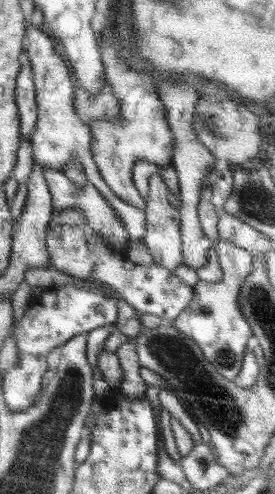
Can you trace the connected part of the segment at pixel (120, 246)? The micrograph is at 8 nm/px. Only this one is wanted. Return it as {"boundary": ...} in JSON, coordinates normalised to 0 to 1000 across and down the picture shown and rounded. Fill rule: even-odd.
{"boundary":[[[160,340],[156,358],[178,377],[196,425],[295,425],[313,439],[316,455],[375,478],[400,504],[433,510],[458,510],[469,504],[473,482],[465,468],[451,462],[440,445],[425,441],[425,433],[411,427],[411,421],[396,417],[389,405],[335,370],[316,372],[309,383],[302,383],[302,379],[273,374],[229,346],[189,340]]]}

